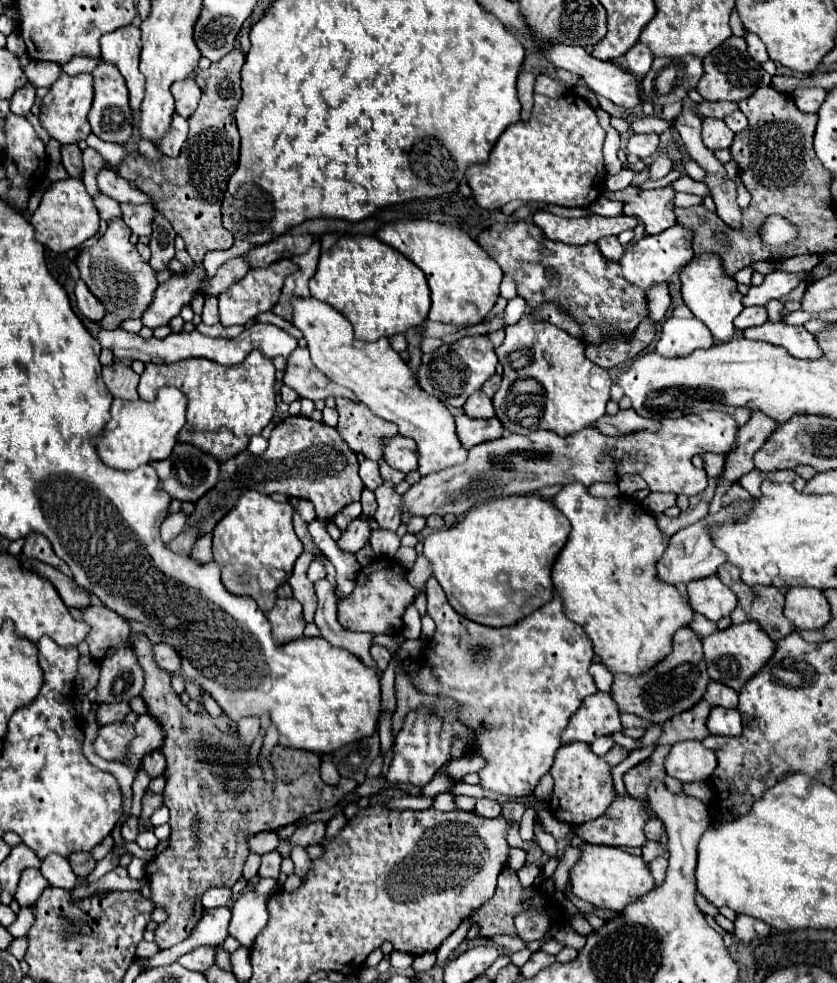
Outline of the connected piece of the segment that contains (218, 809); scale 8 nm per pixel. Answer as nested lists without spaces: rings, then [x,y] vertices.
[[[137,640],[133,644],[133,648],[135,648],[137,662],[145,672],[145,686],[139,696],[147,704],[149,716],[153,720],[157,720],[165,732],[165,740],[161,746],[161,752],[167,760],[167,768],[165,768],[167,782],[165,782],[165,790],[163,790],[163,804],[171,812],[171,818],[169,818],[171,838],[169,838],[169,846],[161,854],[157,854],[151,862],[147,862],[147,866],[145,866],[145,878],[151,884],[153,904],[155,904],[155,908],[161,908],[167,912],[165,922],[161,922],[155,930],[155,942],[159,944],[161,950],[165,950],[165,948],[171,948],[171,946],[183,942],[191,934],[191,930],[195,928],[195,924],[199,922],[199,918],[203,914],[203,906],[201,906],[199,898],[203,896],[205,890],[209,890],[211,886],[217,886],[217,884],[219,886],[227,884],[231,888],[241,878],[243,864],[249,856],[249,848],[247,848],[247,840],[245,840],[249,834],[265,832],[265,830],[275,832],[313,812],[331,810],[343,798],[343,794],[353,790],[353,780],[341,778],[341,782],[337,786],[329,786],[321,780],[321,774],[319,774],[319,766],[321,766],[319,754],[275,746],[275,770],[277,770],[279,784],[277,784],[277,788],[269,786],[263,780],[263,774],[261,774],[257,762],[249,764],[249,754],[241,750],[241,744],[239,744],[237,732],[235,732],[235,724],[225,714],[221,718],[211,718],[209,714],[193,716],[187,710],[187,706],[181,704],[179,696],[173,692],[169,672],[161,670],[155,664],[151,642]]]

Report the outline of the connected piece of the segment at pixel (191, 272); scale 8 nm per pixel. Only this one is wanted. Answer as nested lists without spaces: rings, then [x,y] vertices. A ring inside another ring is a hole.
[[[187,268],[185,274],[173,274],[165,284],[159,284],[155,290],[153,302],[141,316],[143,326],[157,328],[167,326],[173,316],[179,314],[183,304],[193,300],[193,294],[201,288],[201,280],[205,278],[205,268]]]

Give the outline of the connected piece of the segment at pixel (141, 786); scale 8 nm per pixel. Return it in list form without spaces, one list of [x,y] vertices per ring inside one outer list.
[[[141,770],[139,774],[136,774],[132,785],[132,809],[127,815],[122,816],[118,820],[117,824],[119,824],[120,826],[122,826],[125,823],[125,820],[127,820],[127,818],[130,818],[131,816],[140,817],[142,810],[143,790],[147,788],[147,782],[149,782],[149,778],[147,778],[147,774],[145,774],[143,770]]]

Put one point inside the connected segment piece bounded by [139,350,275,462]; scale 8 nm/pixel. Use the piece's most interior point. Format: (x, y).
(227, 404)

